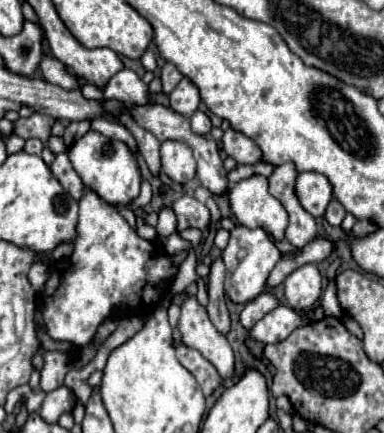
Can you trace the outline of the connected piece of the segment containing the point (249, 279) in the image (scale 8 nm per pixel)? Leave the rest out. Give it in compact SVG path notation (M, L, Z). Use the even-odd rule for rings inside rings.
M235 225L231 229L229 245L223 251L223 263L227 267L225 275L225 291L235 303L247 303L255 299L259 293L265 291L265 281L275 263L281 259L279 249L275 247L275 241L269 237L265 229L247 229L243 225Z

